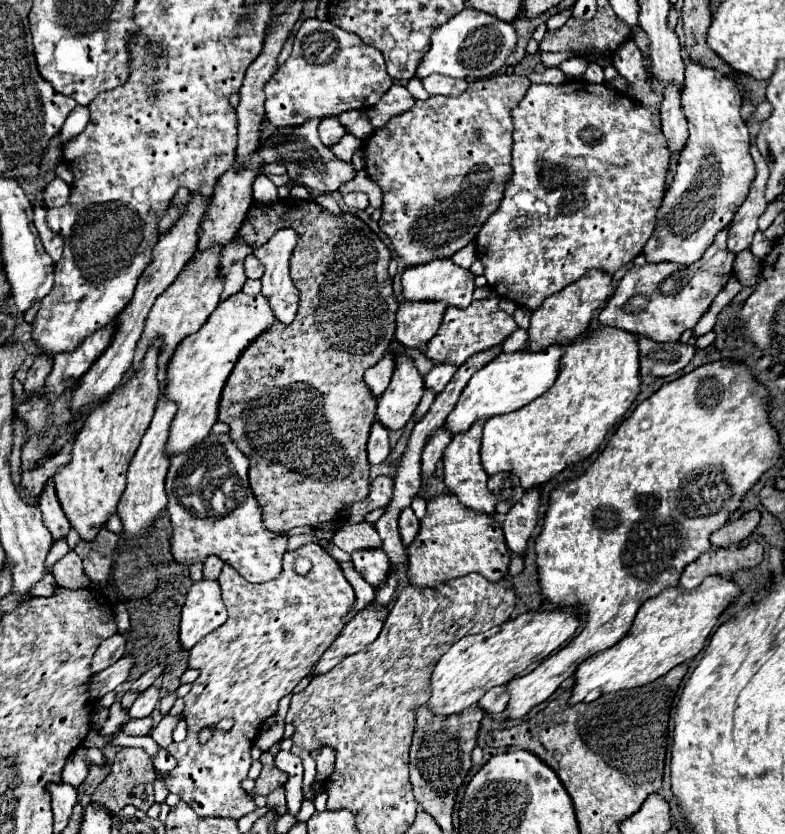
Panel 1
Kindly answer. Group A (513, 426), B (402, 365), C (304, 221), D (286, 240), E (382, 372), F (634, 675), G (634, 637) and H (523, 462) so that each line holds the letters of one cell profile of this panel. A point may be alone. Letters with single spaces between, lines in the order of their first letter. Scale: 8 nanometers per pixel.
A H
B
C
D
E
F G

